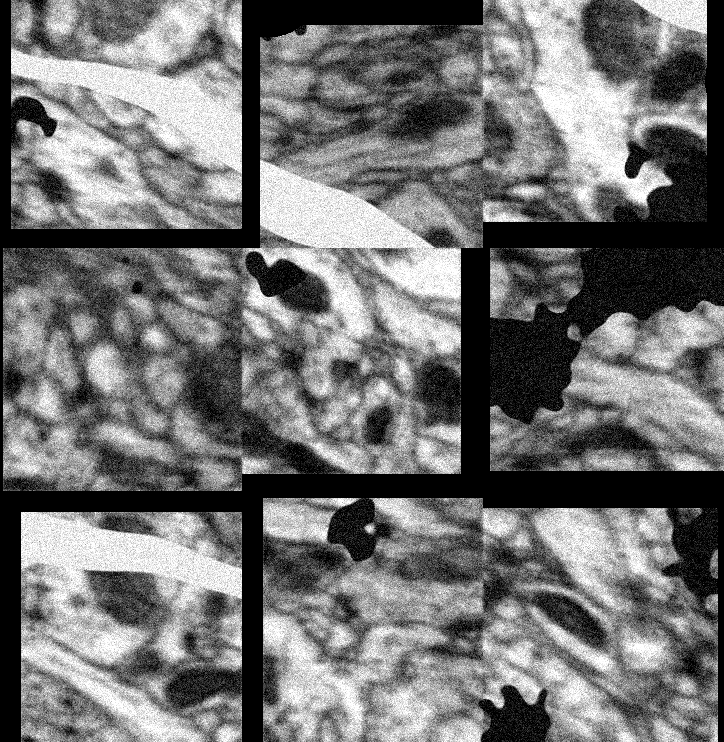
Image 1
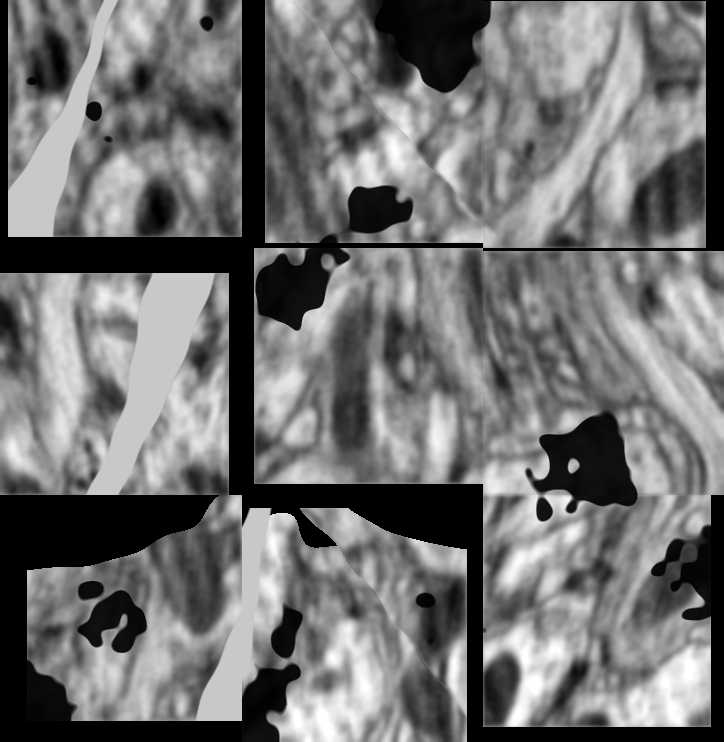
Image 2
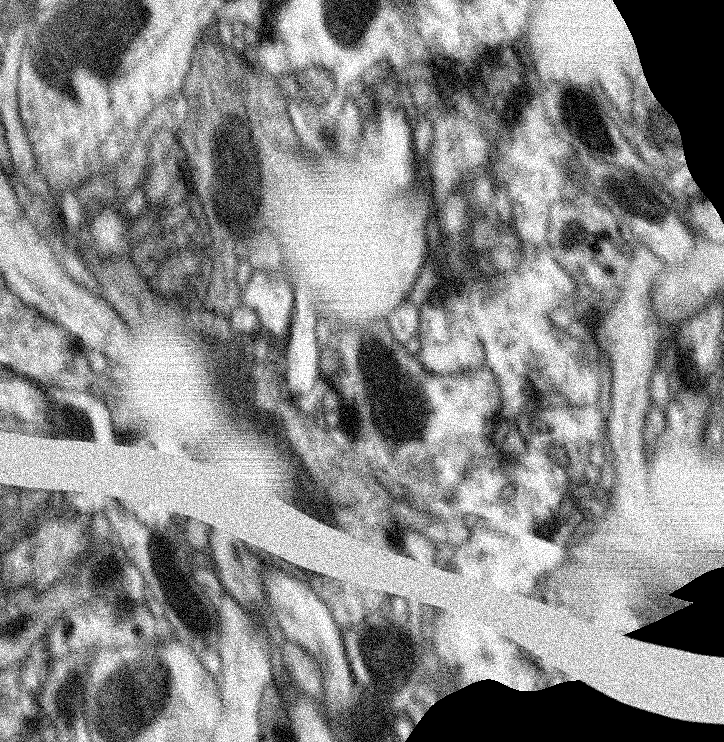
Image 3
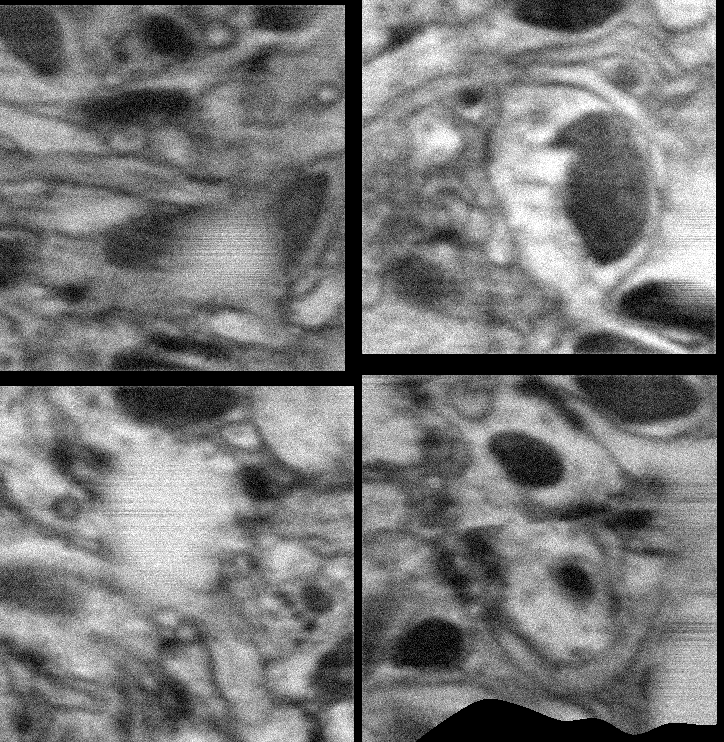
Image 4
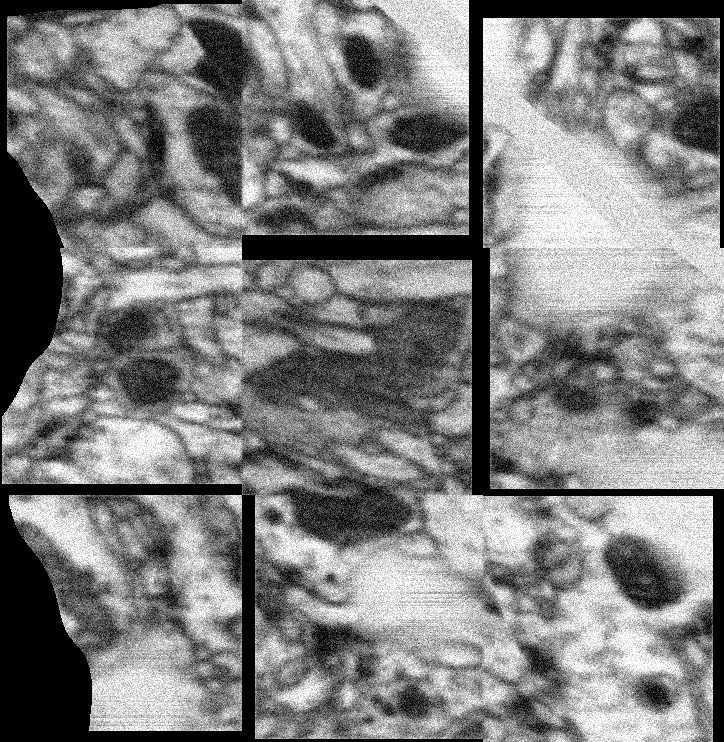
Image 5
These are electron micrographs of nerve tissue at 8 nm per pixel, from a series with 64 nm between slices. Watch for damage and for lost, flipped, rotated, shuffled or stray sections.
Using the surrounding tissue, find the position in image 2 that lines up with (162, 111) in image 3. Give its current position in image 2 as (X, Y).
(519, 450)

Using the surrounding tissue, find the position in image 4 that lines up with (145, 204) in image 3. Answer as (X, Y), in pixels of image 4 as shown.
(446, 186)

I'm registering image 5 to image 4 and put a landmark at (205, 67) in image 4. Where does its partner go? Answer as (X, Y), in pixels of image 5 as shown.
(339, 163)

